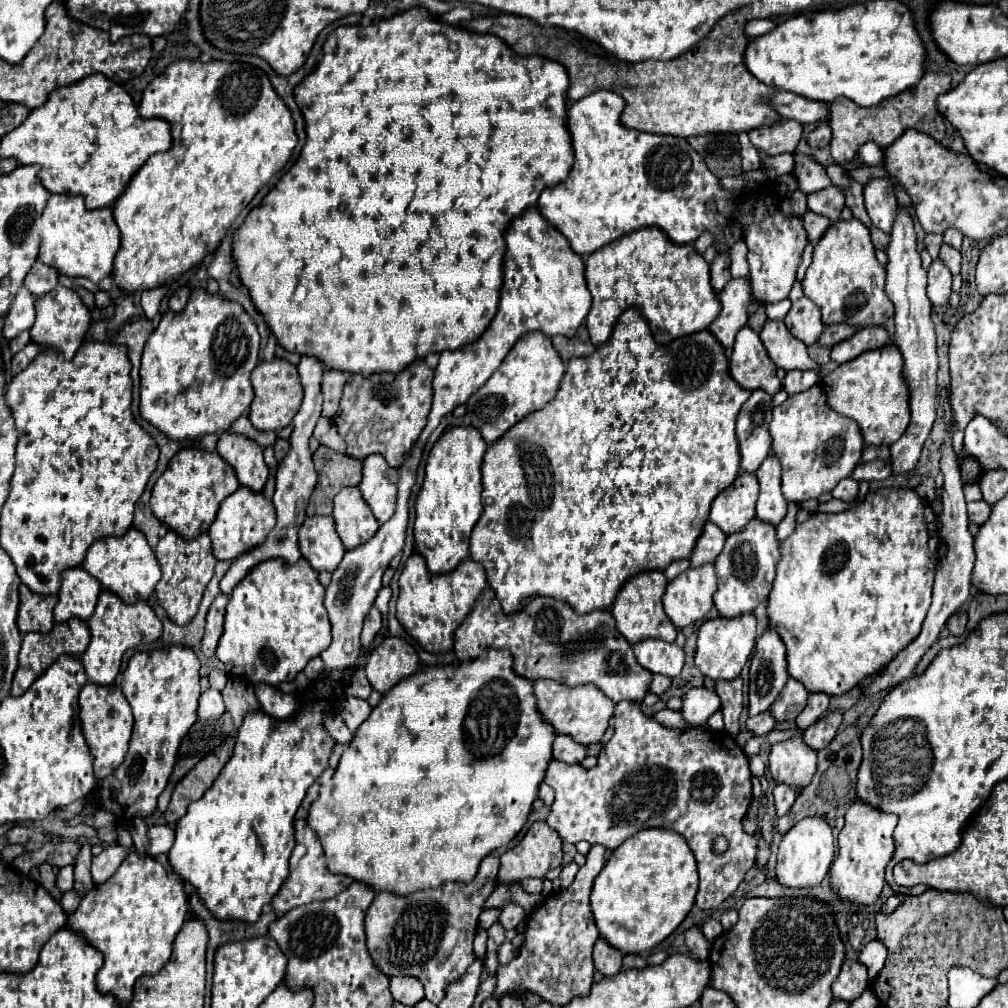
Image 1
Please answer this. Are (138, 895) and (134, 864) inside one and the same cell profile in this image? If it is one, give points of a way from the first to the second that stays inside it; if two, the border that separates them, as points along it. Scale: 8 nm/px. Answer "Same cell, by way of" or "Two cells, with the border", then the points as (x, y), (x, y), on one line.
Same cell, by way of (139, 879)

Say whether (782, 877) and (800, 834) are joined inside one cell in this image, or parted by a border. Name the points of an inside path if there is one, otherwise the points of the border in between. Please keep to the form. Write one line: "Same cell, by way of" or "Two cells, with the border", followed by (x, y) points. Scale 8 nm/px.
Same cell, by way of (790, 871)

